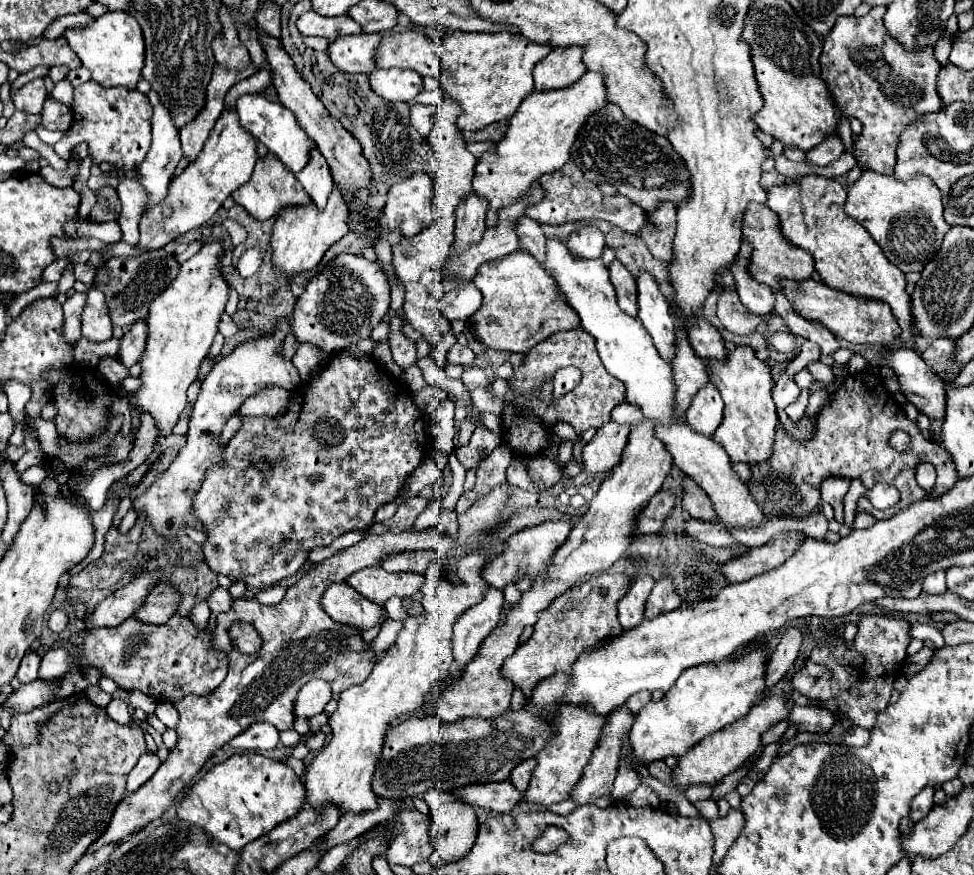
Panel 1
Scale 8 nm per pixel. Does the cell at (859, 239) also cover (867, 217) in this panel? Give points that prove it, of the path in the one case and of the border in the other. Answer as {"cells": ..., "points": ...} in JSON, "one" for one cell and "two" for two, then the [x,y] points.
{"cells":"two","points":[[846,188],[847,199],[844,211],[869,232],[873,240],[883,250],[887,260],[891,264],[896,264],[905,274]]}

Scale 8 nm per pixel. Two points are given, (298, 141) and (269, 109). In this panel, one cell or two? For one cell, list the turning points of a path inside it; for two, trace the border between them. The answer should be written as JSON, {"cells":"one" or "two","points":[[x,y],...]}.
{"cells":"one","points":[[281,127]]}

